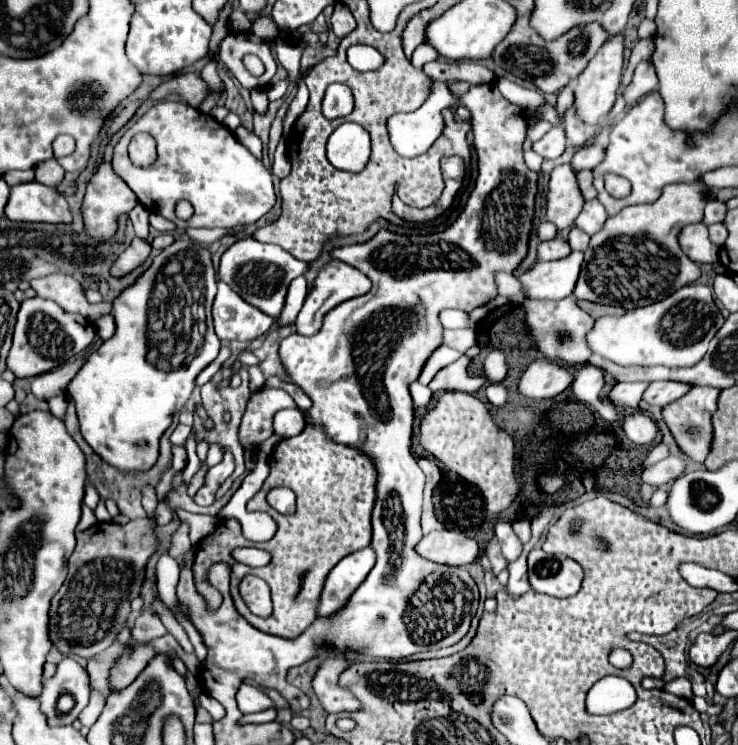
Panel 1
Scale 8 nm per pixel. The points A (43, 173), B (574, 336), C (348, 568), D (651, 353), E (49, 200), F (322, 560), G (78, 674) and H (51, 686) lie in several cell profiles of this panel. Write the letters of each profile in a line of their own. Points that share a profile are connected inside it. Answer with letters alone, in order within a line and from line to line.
A
B
C
D
E
F
G H

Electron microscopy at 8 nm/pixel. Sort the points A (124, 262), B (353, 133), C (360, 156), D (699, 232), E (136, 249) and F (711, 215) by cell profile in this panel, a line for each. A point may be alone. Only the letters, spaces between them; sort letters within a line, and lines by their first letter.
A E
B C
D
F

